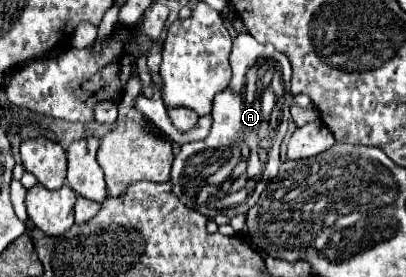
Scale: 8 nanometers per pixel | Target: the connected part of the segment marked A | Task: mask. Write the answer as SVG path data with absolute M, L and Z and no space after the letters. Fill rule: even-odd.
M240 33L234 39L230 65L232 81L214 97L212 129L208 137L182 145L170 171L170 181L174 185L172 193L186 207L200 211L206 217L218 213L234 217L246 213L256 203L268 185L268 179L274 179L278 173L280 143L290 121L288 81L292 69L286 55L278 53L272 45L258 43L250 33ZM228 161L236 165L230 167L226 179L216 179L216 171L226 171L228 167L224 165Z

